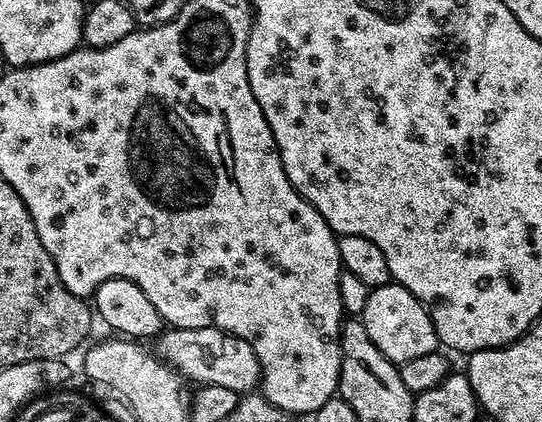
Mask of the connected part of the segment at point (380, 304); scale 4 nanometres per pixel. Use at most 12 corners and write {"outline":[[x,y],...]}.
{"outline":[[407,287],[370,289],[359,319],[398,367],[438,352],[429,310]]}

